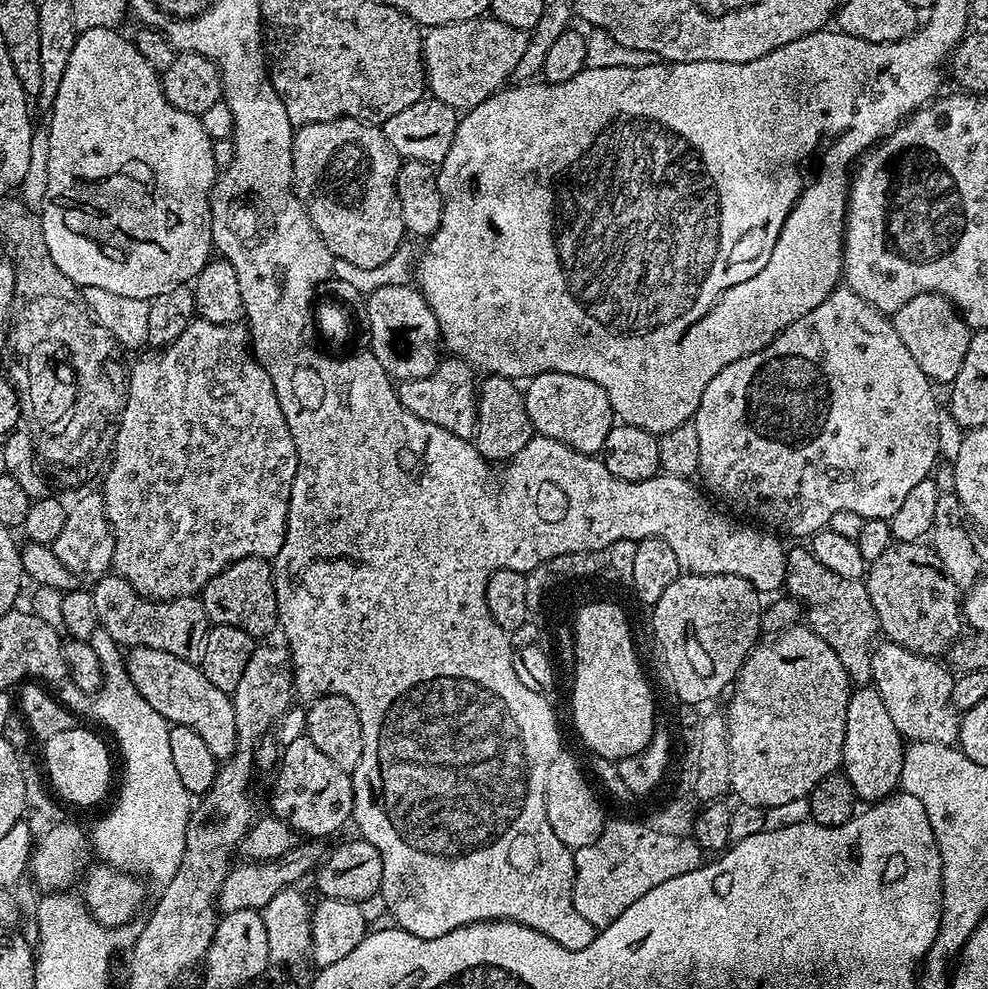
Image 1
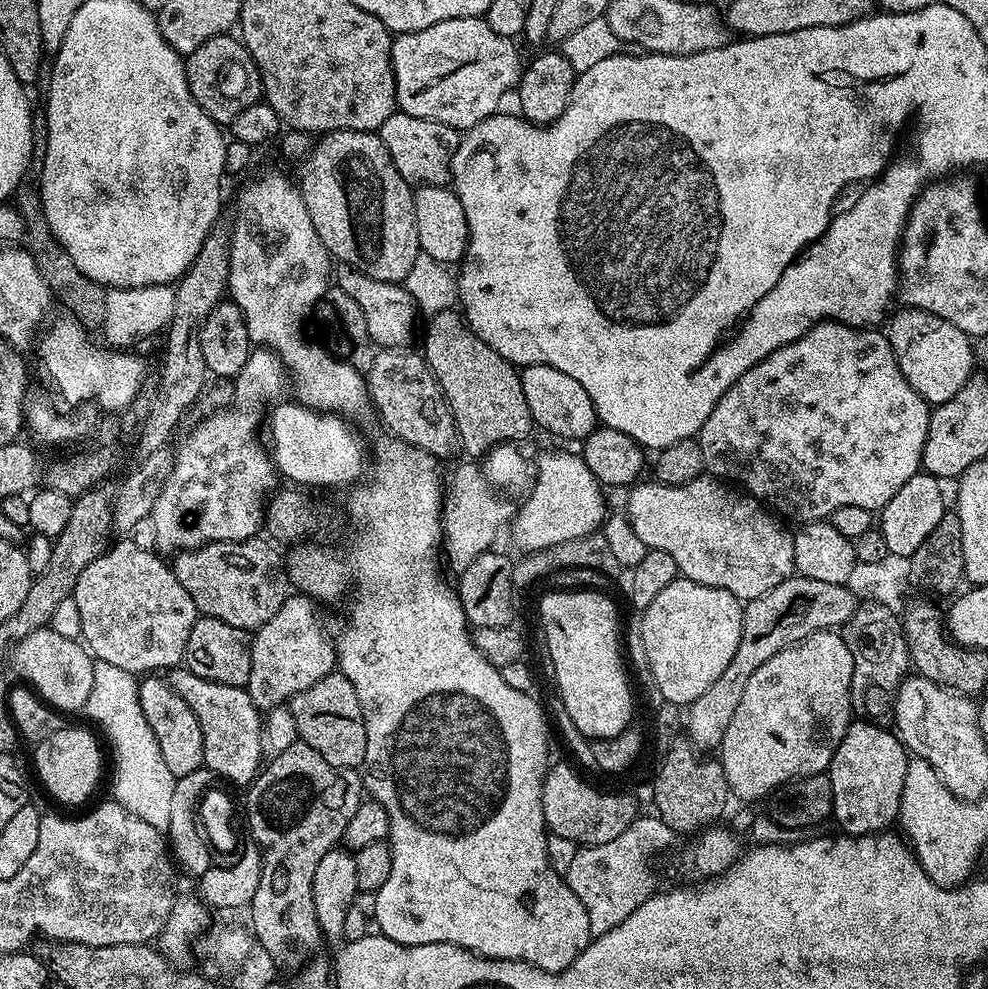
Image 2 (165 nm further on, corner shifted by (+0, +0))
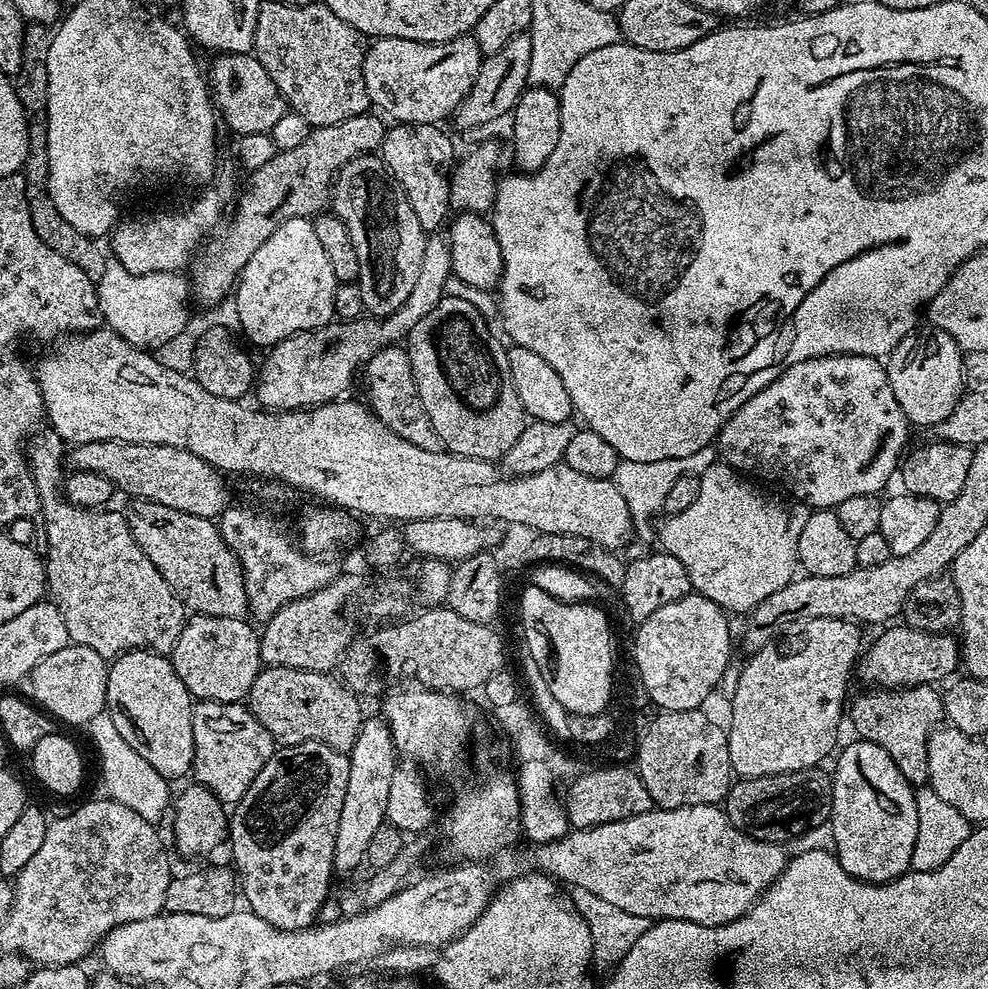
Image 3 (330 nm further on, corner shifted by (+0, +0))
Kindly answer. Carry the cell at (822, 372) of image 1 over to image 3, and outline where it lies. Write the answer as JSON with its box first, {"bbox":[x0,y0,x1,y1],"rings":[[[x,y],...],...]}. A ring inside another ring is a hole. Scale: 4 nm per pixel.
{"bbox":[718,352,909,510],"rings":[[[844,352],[840,356],[815,356],[798,362],[785,368],[770,386],[758,390],[720,427],[718,456],[745,477],[777,484],[792,495],[793,501],[806,504],[809,509],[835,510],[846,498],[883,493],[888,479],[897,475],[909,447],[908,431],[906,414],[898,406],[894,390],[890,390],[887,367],[875,356],[851,356]]]}

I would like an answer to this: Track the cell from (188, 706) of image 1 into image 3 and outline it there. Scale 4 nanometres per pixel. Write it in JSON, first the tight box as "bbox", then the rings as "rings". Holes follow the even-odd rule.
{"bbox":[192,700,274,806],"rings":[[[196,700],[192,705],[194,722],[194,758],[192,772],[195,783],[215,794],[228,806],[235,806],[250,790],[250,782],[258,778],[262,766],[274,751],[272,735],[260,727],[258,718],[243,703],[223,704],[213,700]]]}

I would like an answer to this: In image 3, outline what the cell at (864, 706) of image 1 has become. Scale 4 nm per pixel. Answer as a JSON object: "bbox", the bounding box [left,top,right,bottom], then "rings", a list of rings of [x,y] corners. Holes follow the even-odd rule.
{"bbox":[830,738,918,884],"rings":[[[859,738],[853,739],[853,741],[853,744],[848,744],[844,749],[842,749],[843,747],[839,749],[839,752],[841,752],[840,757],[836,760],[836,769],[831,769],[830,772],[832,778],[832,814],[830,821],[834,830],[834,855],[840,859],[840,865],[842,870],[846,870],[846,874],[864,880],[868,884],[885,884],[891,880],[897,880],[912,867],[914,841],[918,838],[918,806],[916,805],[914,785],[906,778],[902,778],[902,770],[898,770],[898,766],[894,766],[894,758],[890,758],[890,754],[886,754],[886,750],[882,750],[882,746]]]}

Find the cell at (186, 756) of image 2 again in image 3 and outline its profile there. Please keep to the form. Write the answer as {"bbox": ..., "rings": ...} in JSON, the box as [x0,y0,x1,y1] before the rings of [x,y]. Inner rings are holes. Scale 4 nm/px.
{"bbox":[106,652,194,781],"rings":[[[122,652],[108,670],[106,715],[118,726],[118,734],[169,781],[192,772],[194,758],[194,697],[182,686],[171,659],[158,652]]]}

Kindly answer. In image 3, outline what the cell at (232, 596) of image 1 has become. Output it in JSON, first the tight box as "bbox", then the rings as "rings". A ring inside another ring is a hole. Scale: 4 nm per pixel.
{"bbox":[126,499,249,618],"rings":[[[133,499],[131,503],[126,508],[126,515],[134,534],[134,542],[142,546],[142,554],[154,562],[158,574],[166,578],[189,613],[237,618],[249,615],[248,595],[240,560],[232,553],[232,547],[224,541],[219,527],[209,517],[170,510],[170,506],[149,500]]]}

